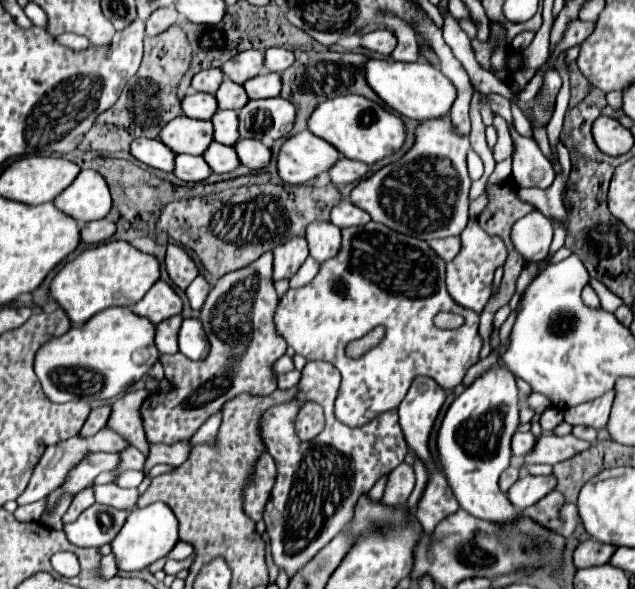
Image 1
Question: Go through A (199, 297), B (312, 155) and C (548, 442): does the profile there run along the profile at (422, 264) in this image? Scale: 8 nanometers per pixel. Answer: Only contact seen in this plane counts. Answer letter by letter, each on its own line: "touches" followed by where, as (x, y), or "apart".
A: apart
B: apart
C: apart

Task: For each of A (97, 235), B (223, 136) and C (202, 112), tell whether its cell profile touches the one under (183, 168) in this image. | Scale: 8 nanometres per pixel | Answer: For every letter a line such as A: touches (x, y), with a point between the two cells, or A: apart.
A: apart
B: apart
C: apart

